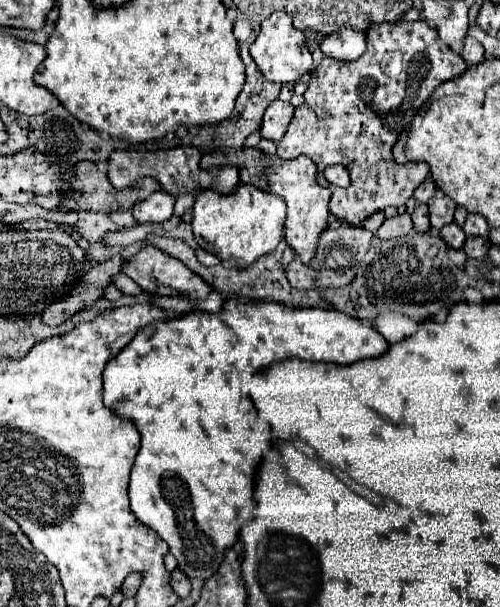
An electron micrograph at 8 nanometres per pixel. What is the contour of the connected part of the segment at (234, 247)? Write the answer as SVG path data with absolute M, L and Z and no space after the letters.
M241 184L233 194L225 196L219 192L203 190L197 194L193 204L193 236L197 244L215 254L221 264L233 268L247 268L259 256L269 254L277 248L283 238L285 224L285 202L269 192L261 192L253 186Z

